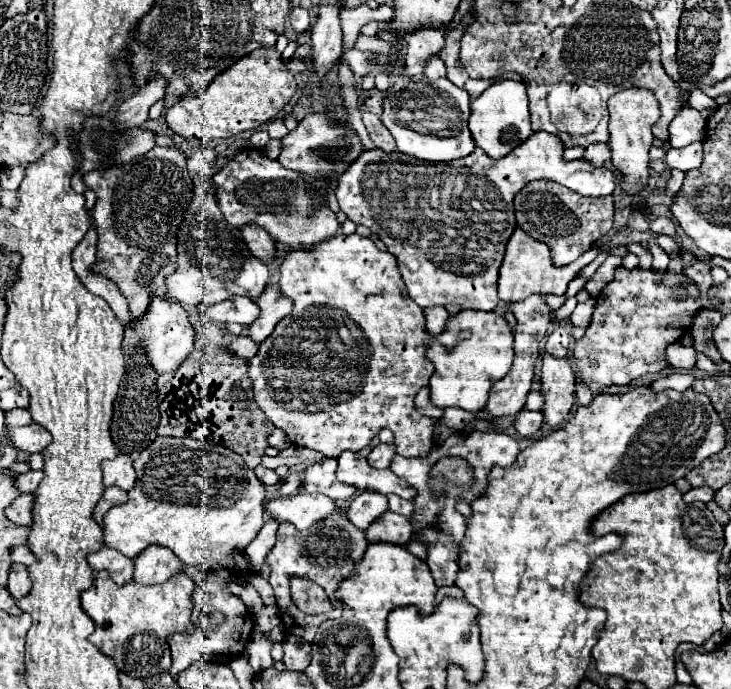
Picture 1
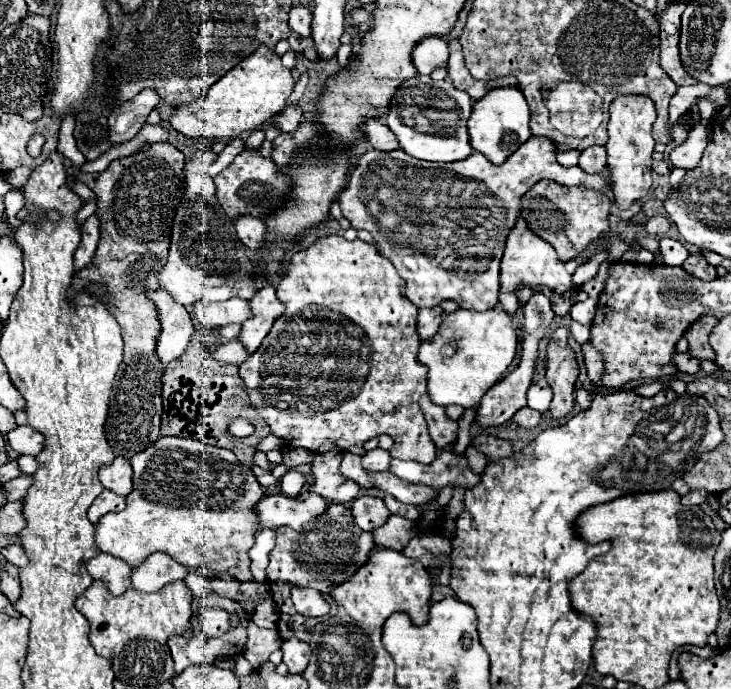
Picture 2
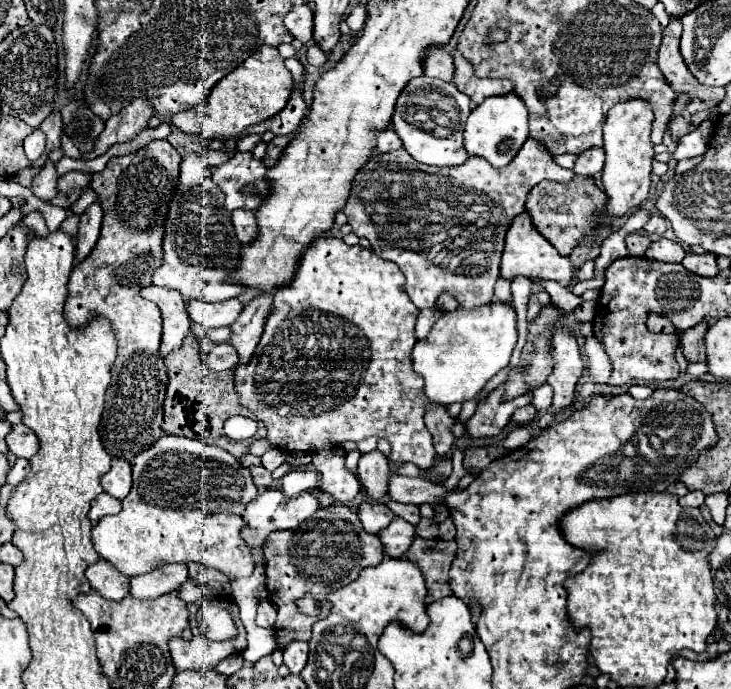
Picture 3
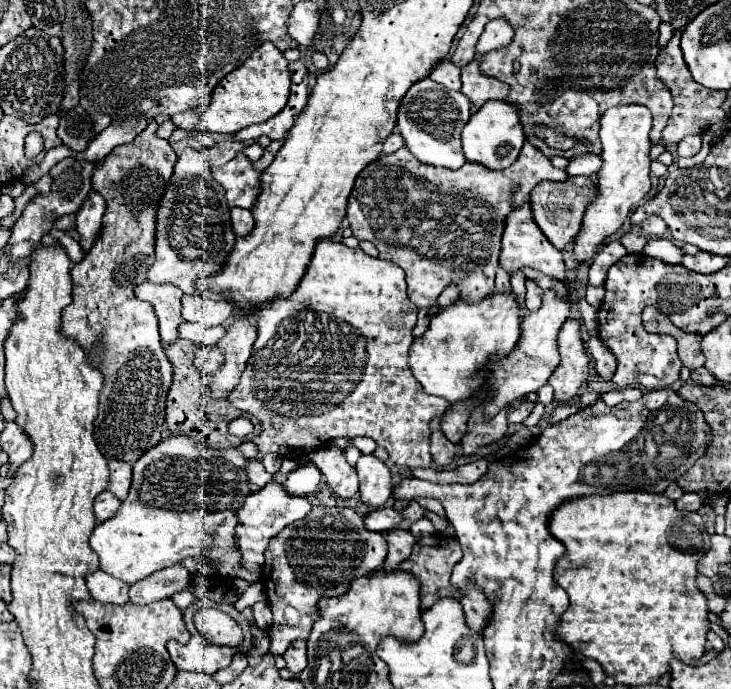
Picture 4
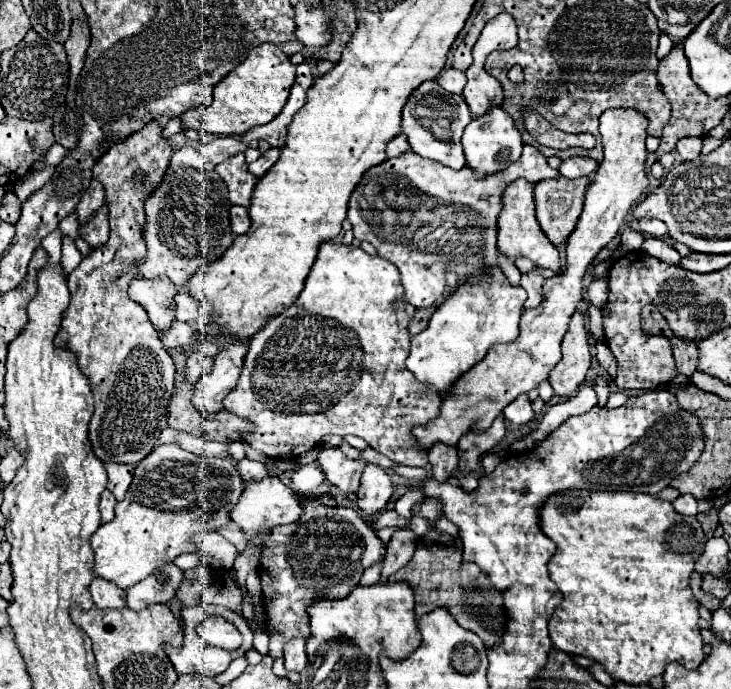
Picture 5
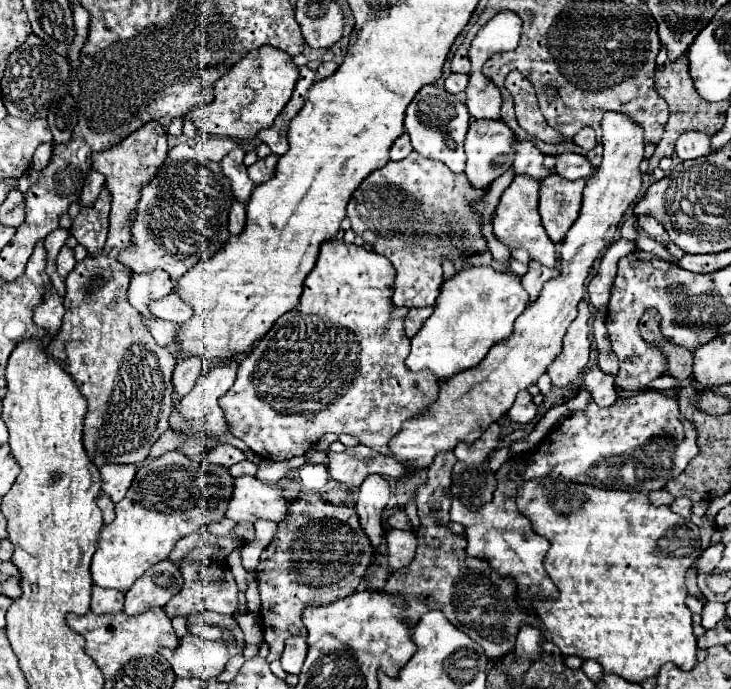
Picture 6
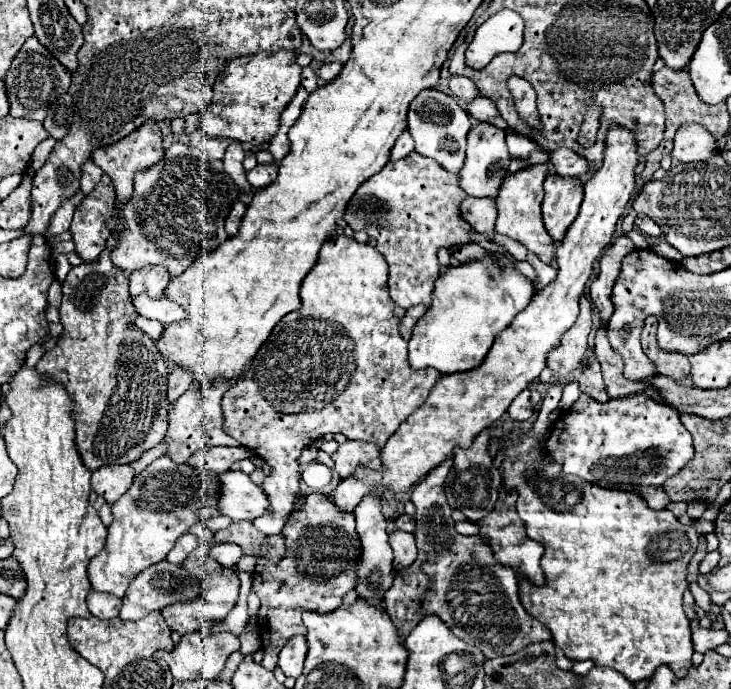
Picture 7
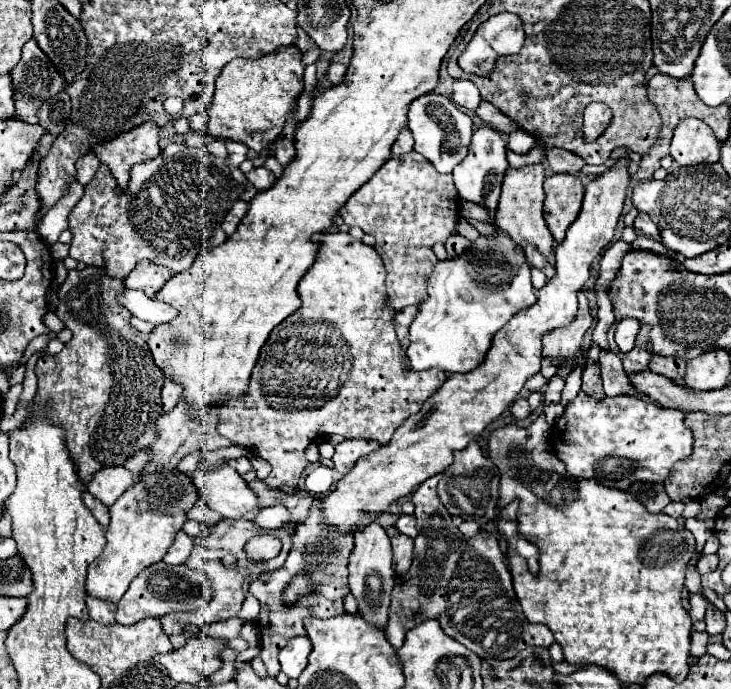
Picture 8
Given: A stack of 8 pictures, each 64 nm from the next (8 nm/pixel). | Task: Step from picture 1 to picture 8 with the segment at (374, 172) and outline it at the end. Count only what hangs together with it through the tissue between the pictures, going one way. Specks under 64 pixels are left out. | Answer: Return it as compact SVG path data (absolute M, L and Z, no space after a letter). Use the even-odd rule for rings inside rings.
M518 130L508 135L508 149L514 153L528 152L532 146L536 146L536 138L528 136L528 132ZM412 150L410 154L402 154L384 162L372 174L372 178L348 198L348 202L340 208L340 216L348 226L358 226L366 234L372 234L376 238L376 252L380 254L386 268L388 306L394 310L402 310L426 298L426 278L432 272L432 266L436 264L432 246L434 242L446 242L446 238L456 232L458 194L450 174L436 172L436 168L428 160L424 160L418 152Z

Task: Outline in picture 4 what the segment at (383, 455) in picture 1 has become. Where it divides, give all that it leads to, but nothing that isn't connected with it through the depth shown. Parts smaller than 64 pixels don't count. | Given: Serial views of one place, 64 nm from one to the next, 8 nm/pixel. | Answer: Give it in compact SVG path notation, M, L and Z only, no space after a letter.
M374 454L360 456L358 464L360 478L360 500L370 508L382 508L392 496L392 474L384 462L380 462Z

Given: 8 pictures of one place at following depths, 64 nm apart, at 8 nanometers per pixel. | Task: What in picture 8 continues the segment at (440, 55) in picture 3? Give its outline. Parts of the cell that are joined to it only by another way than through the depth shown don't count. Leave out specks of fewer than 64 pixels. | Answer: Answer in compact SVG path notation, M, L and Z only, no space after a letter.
M456 80L452 86L452 102L474 112L482 100L478 88L470 80Z

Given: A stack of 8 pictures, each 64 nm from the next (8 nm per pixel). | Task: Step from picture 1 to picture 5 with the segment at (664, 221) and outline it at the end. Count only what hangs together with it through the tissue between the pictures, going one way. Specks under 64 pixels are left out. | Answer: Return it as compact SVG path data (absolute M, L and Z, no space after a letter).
M640 218L638 224L640 224L640 230L642 230L646 236L662 238L662 236L666 234L666 224L660 222L660 220L654 220L654 218Z

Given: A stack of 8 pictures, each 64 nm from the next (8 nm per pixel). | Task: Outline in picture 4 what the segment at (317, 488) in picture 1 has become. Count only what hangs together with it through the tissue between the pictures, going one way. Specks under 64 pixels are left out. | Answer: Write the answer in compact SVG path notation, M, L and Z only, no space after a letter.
M318 448L312 452L312 462L324 474L328 486L342 498L352 498L358 492L356 468L352 468L342 450Z

